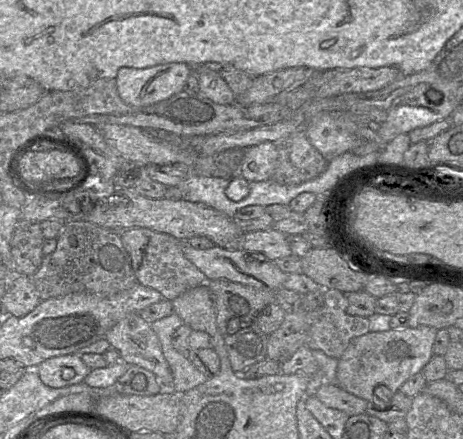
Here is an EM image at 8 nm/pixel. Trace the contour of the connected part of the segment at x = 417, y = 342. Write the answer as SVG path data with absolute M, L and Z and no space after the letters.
M432 326L406 327L368 332L354 338L339 358L336 383L345 391L372 403L378 386L387 386L393 393L411 376L422 372L430 361L438 329Z

